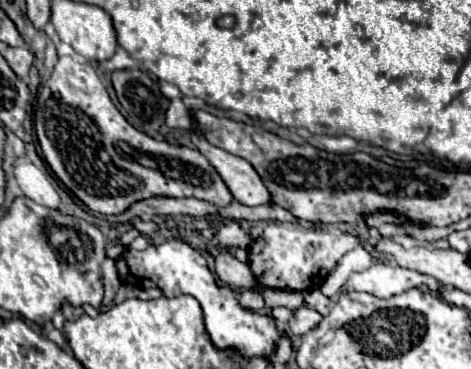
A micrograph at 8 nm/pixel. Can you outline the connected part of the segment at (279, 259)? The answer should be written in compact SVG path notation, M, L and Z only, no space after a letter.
M270 222L264 232L254 238L248 246L248 266L254 276L254 286L260 288L278 288L304 292L308 284L312 288L320 286L328 272L338 264L338 260L356 248L358 240L346 232L334 230L302 230L296 224L274 224Z

